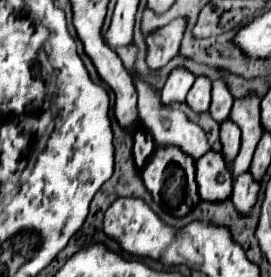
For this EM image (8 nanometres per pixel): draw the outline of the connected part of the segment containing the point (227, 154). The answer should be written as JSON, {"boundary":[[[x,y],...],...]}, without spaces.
{"boundary":[[[231,120],[227,124],[221,126],[221,144],[223,144],[223,158],[225,158],[225,164],[231,166],[237,152],[239,152],[239,146],[241,146],[241,132],[239,132],[239,126],[233,124]]]}

